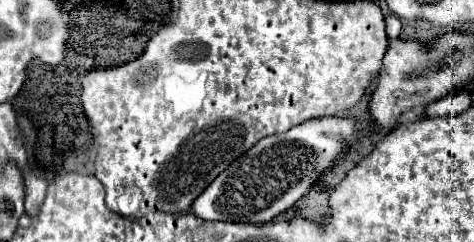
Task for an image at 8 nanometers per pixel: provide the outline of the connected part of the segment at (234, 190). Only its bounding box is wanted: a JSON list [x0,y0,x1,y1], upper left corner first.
[191,117,355,223]

